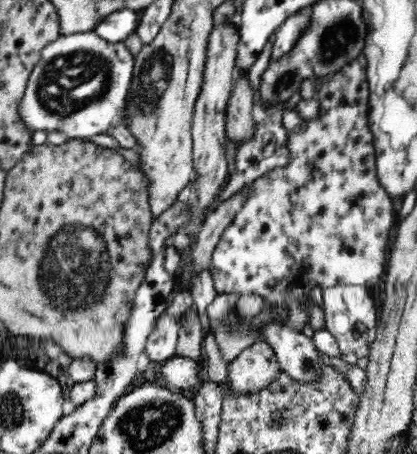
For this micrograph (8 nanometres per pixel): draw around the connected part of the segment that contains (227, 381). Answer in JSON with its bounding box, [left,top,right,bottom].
[221,339,282,396]

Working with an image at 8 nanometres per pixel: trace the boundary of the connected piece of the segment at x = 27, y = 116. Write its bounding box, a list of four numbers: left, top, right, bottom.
[16,32,134,140]

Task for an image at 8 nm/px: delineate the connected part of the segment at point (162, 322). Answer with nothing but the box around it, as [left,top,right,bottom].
[145,313,178,362]

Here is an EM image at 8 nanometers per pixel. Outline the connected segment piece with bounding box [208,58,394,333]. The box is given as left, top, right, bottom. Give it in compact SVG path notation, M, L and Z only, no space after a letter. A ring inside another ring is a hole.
M356 58L350 64L346 64L345 67L328 76L328 80L318 84L314 99L318 101L318 118L302 119L300 128L296 128L294 132L288 131L287 149L290 155L288 166L270 170L248 186L248 196L243 200L239 211L236 211L236 214L229 220L228 228L222 230L222 236L220 236L218 245L214 247L208 268L217 294L238 294L238 296L256 294L256 296L261 296L264 306L285 312L283 317L272 318L273 322L285 324L288 328L300 333L303 332L304 326L310 322L313 303L308 303L308 300L311 300L309 294L313 288L326 290L326 288L336 285L381 284L385 274L388 237L392 232L390 226L394 222L392 202L385 194L384 189L381 188L376 175L376 159L374 159L371 142L372 133L368 131L368 89L365 84L364 61L361 58Z

